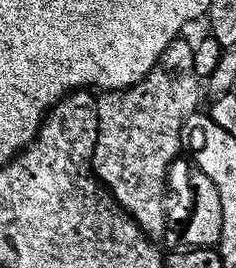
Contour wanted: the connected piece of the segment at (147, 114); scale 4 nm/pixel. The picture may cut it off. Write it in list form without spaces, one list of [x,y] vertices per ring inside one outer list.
[[[185,40],[172,42],[141,82],[132,88],[104,91],[95,101],[96,144],[89,161],[95,167],[93,175],[150,238],[162,237],[168,227],[164,208],[167,171],[180,155],[185,118],[200,107],[201,77],[193,70],[195,49]]]

